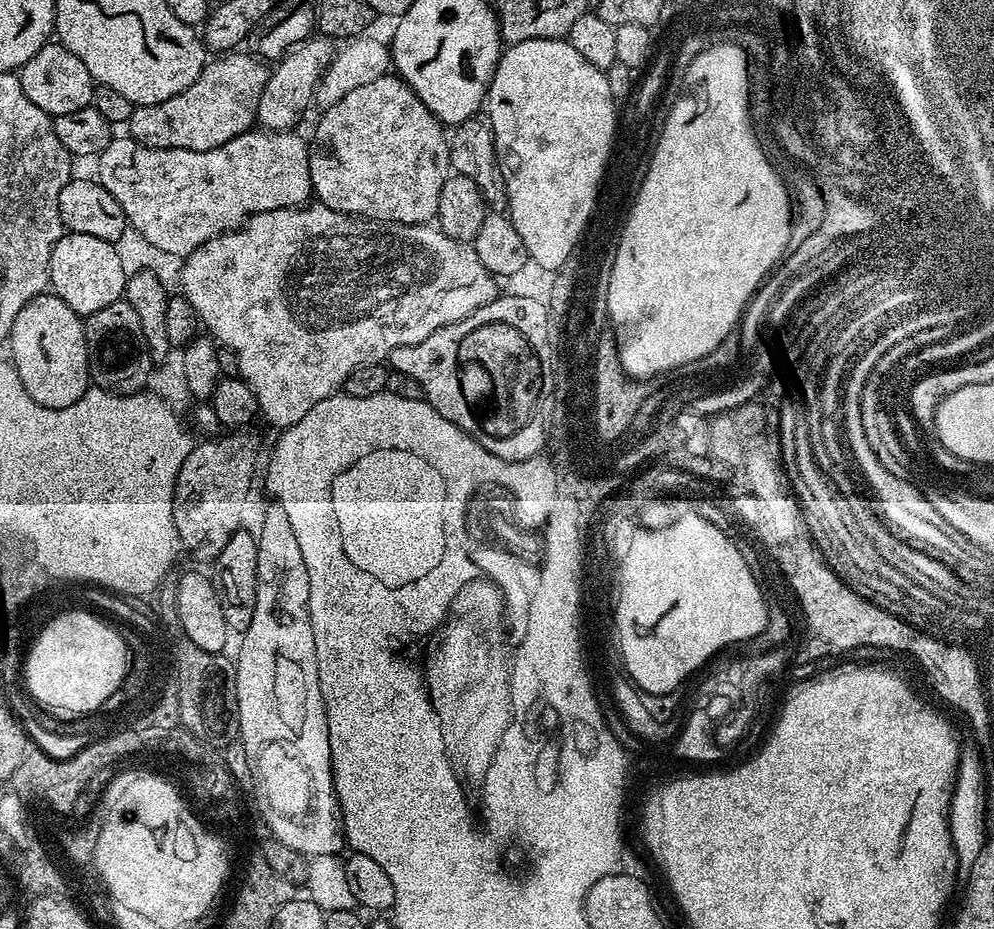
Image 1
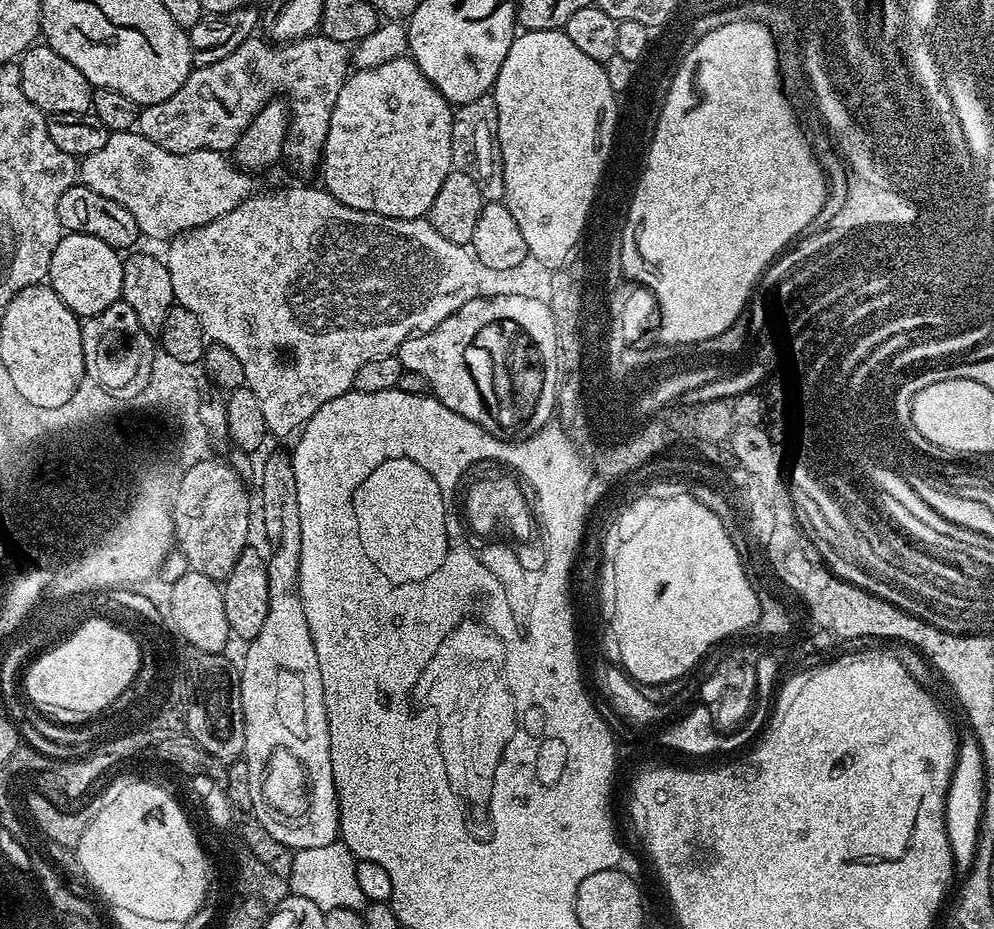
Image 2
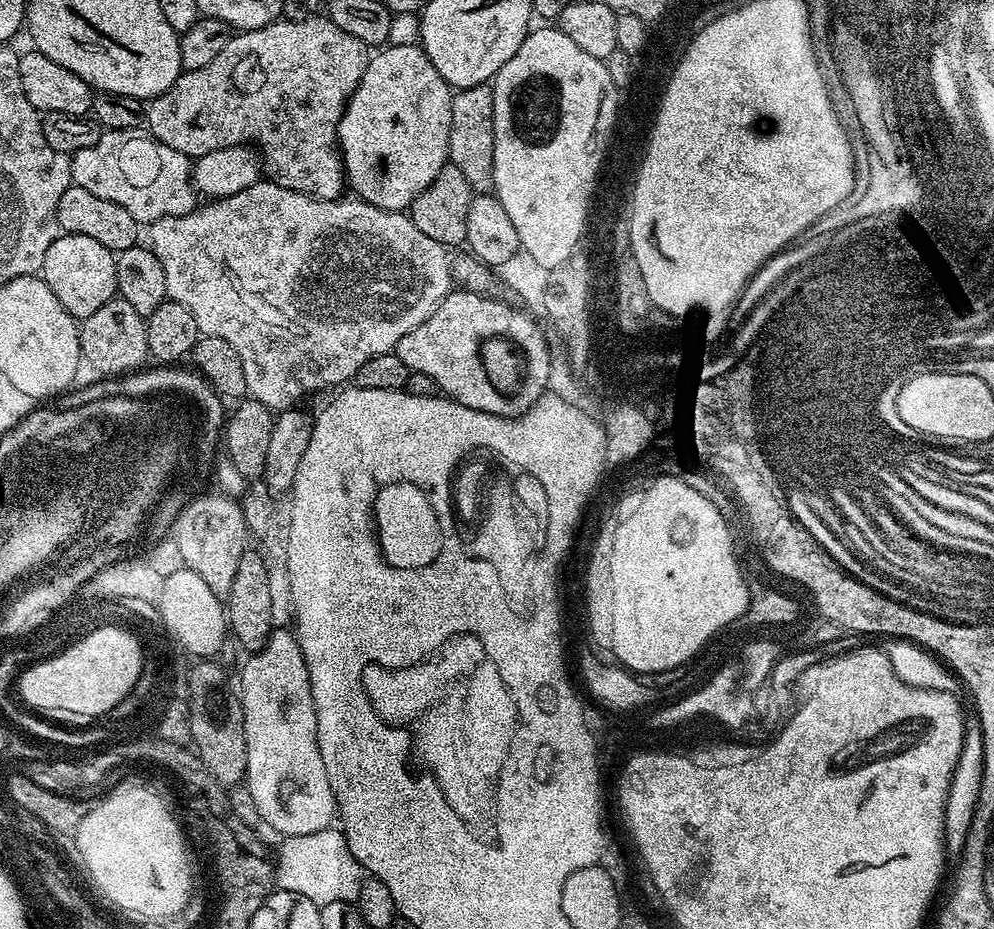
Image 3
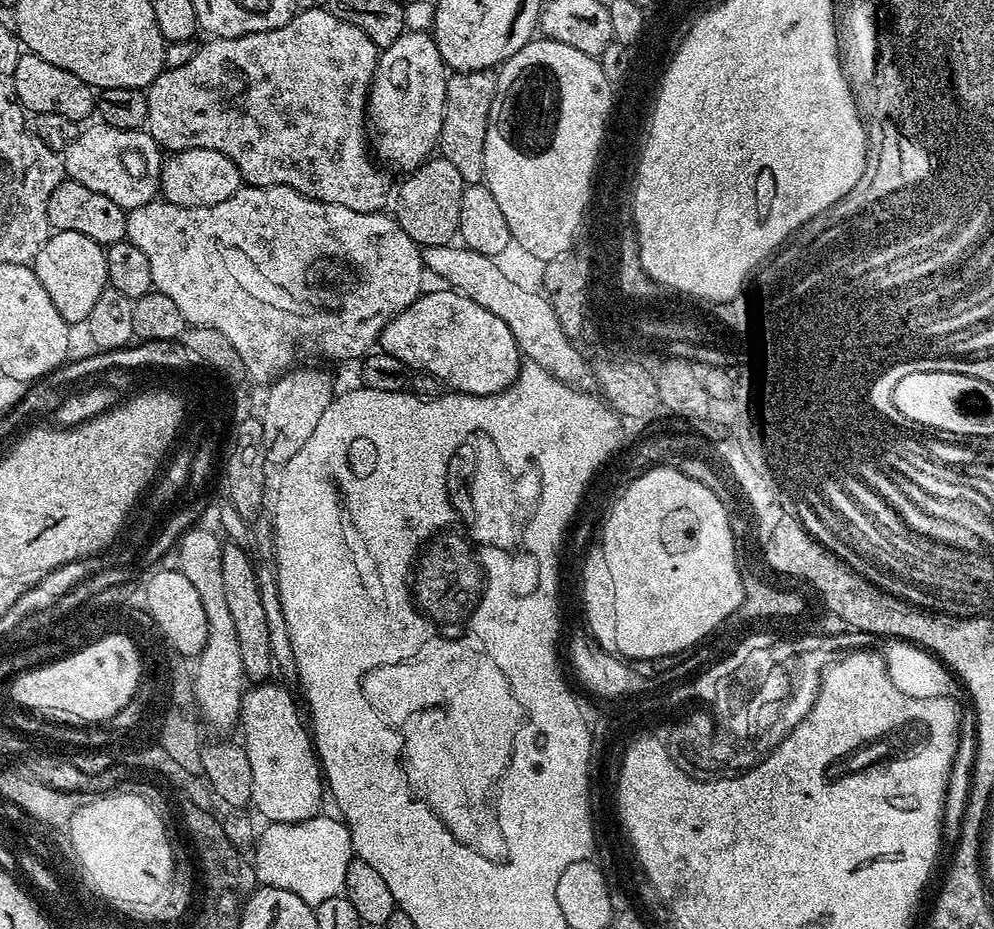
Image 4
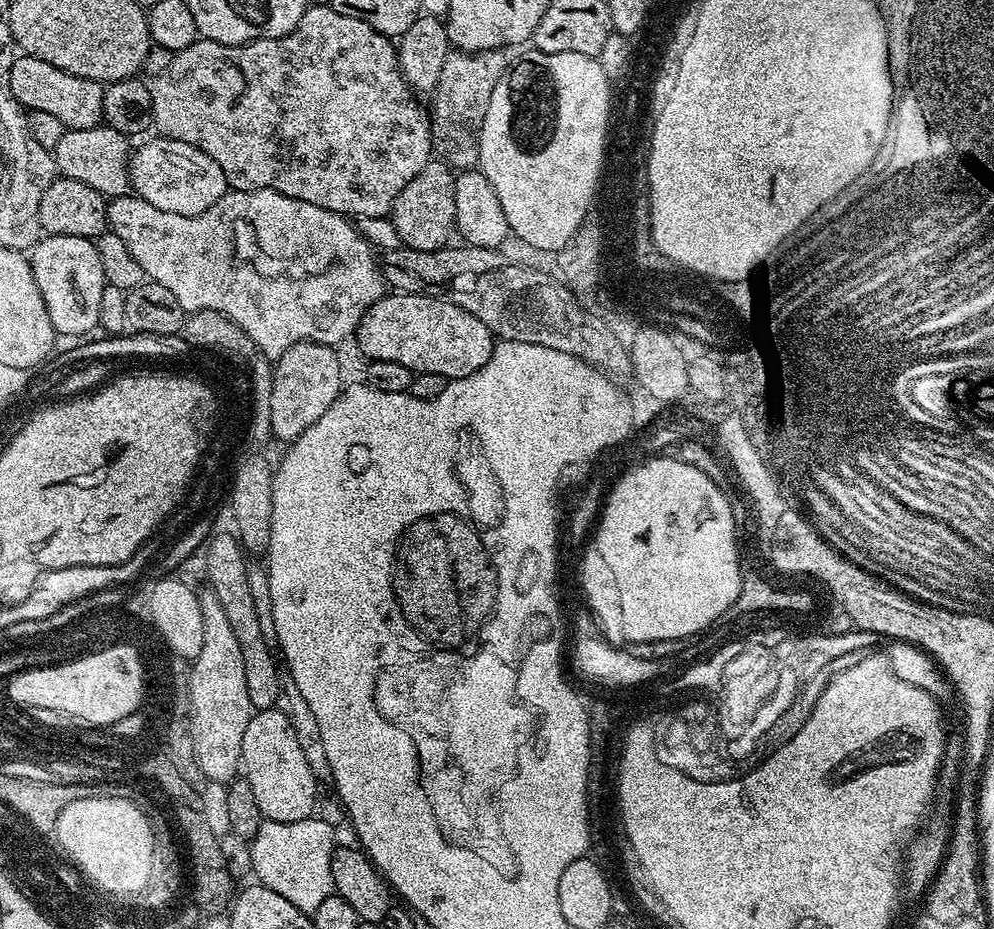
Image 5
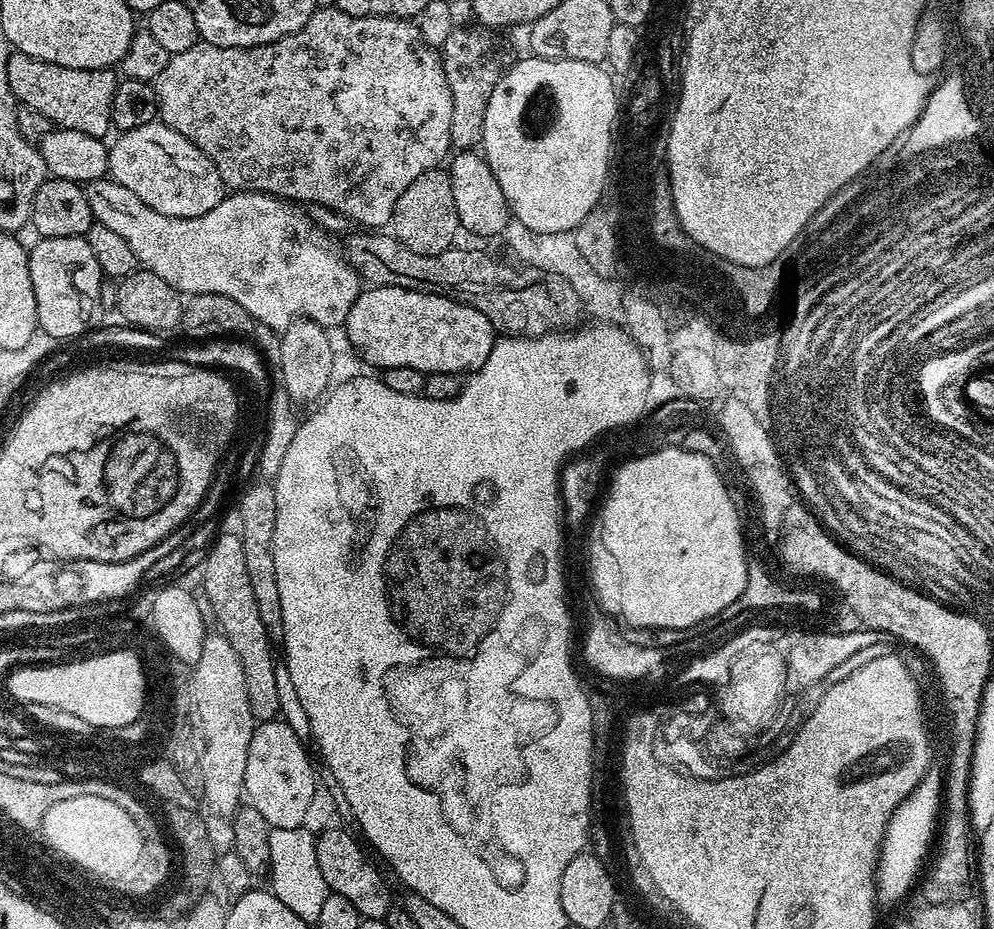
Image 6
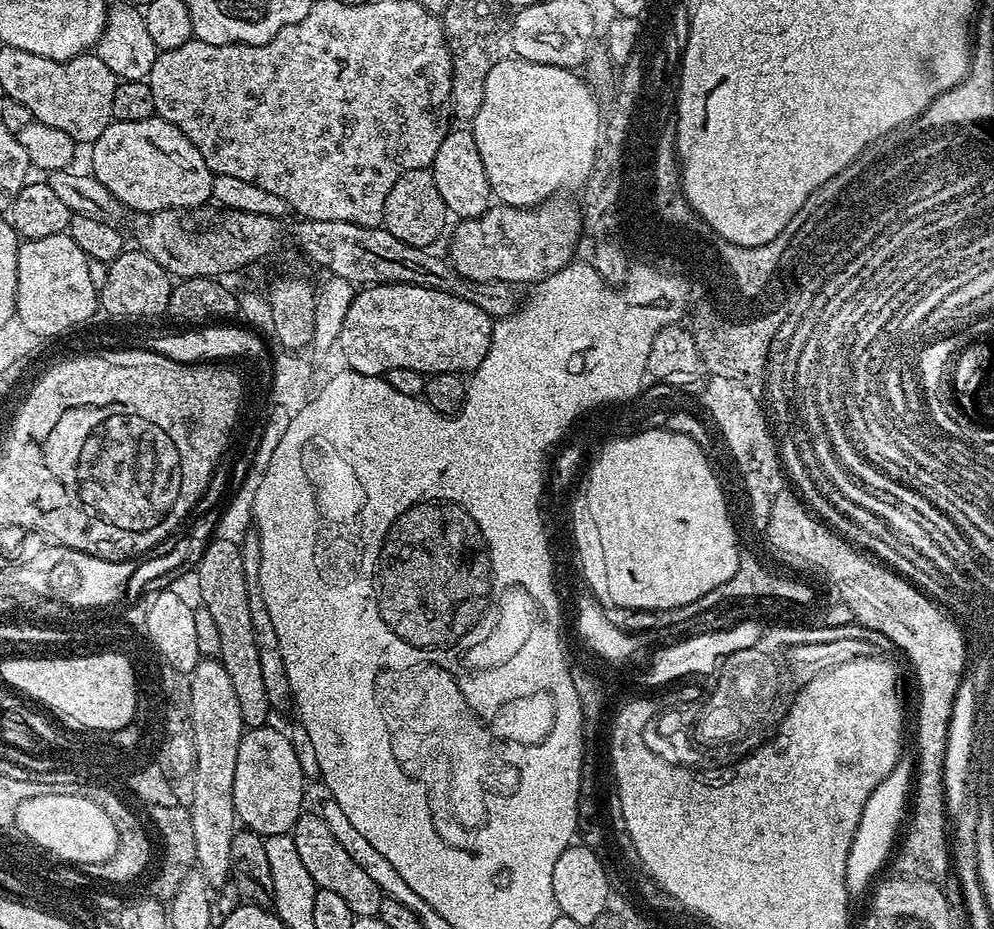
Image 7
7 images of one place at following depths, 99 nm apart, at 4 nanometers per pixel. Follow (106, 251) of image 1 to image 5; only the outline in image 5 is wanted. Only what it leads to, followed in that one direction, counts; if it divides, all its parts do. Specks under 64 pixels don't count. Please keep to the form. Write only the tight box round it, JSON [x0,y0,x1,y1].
[30,236,104,338]

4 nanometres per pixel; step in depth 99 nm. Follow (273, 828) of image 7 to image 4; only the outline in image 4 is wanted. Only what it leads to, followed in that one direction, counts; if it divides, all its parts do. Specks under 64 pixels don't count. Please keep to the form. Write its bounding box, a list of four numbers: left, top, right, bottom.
[239,682,326,824]

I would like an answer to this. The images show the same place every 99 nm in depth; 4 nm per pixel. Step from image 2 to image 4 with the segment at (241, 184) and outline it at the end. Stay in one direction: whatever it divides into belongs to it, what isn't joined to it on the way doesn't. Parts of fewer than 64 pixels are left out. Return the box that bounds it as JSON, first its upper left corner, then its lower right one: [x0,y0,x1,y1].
[62,122,162,210]

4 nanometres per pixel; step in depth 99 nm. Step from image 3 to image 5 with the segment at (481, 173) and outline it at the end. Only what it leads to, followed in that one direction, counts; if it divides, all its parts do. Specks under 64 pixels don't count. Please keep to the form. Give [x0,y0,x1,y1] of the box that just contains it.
[430,48,504,170]

